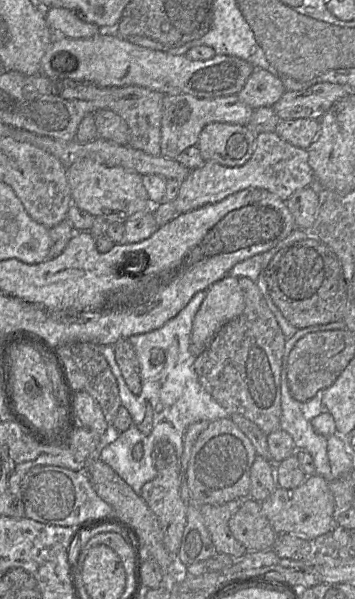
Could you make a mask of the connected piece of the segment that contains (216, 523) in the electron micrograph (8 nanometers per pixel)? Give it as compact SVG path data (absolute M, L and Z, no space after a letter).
M236 498L220 505L198 505L216 552L230 555L234 559L241 558L248 551L233 536L228 525L229 519L241 507L244 500L245 498Z

